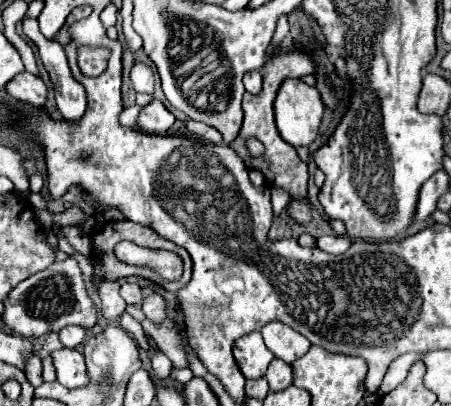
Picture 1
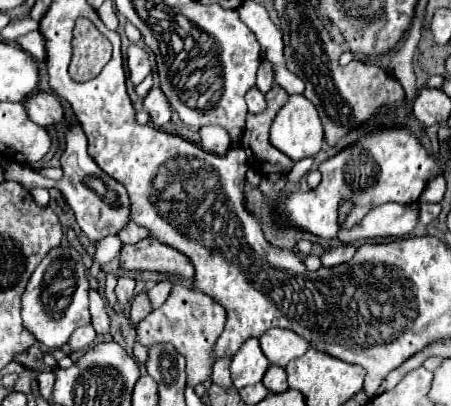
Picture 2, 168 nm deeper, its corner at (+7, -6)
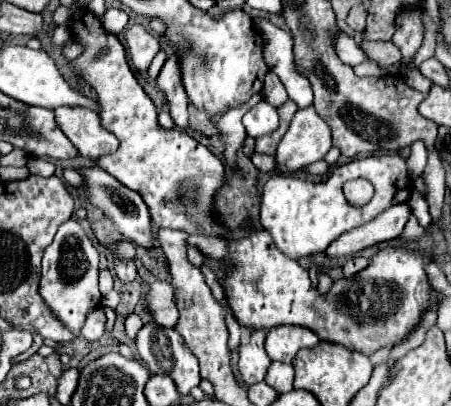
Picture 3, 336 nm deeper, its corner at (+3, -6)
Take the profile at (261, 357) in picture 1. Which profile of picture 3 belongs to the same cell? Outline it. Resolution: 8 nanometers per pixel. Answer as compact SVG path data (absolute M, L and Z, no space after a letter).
M265 329L253 331L249 341L239 347L239 373L245 385L253 385L265 379L265 373L271 365L269 355L265 353Z

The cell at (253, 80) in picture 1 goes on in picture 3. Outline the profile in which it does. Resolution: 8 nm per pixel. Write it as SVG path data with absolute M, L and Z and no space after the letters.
M261 101L259 105L255 105L245 117L243 117L243 125L247 129L247 135L257 139L261 135L269 135L279 127L279 115L277 109L273 105L269 105L267 101Z

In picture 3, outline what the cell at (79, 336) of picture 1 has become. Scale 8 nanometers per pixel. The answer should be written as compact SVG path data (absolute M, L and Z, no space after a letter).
M99 305L93 311L89 311L89 315L85 319L85 325L81 327L81 337L87 339L87 341L97 341L105 331L105 323L107 323L105 309Z

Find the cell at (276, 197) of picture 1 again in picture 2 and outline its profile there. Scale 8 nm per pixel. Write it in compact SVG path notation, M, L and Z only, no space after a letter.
M311 157L304 158L294 163L293 169L287 175L289 182L298 182L305 174L307 174L313 165Z

